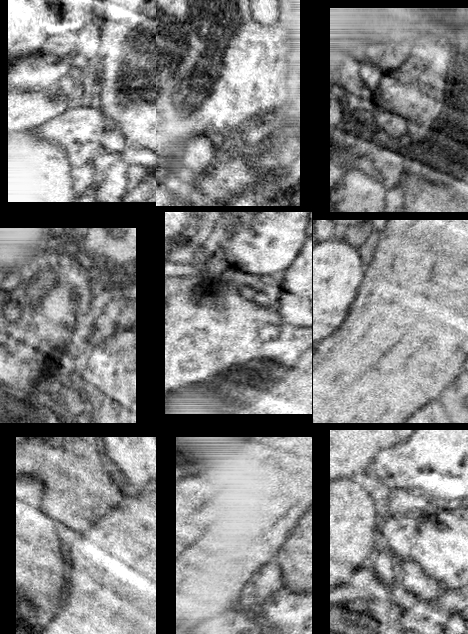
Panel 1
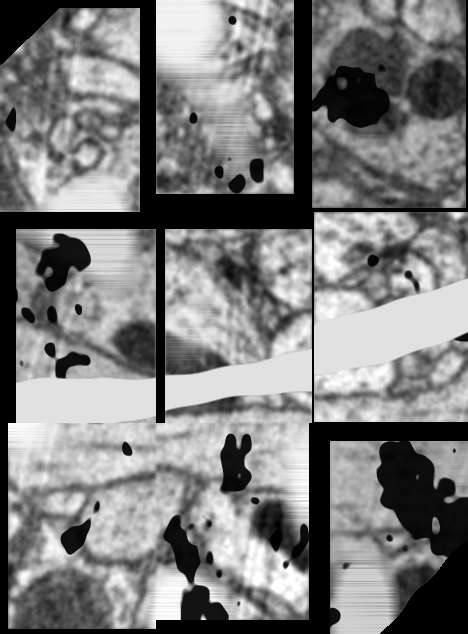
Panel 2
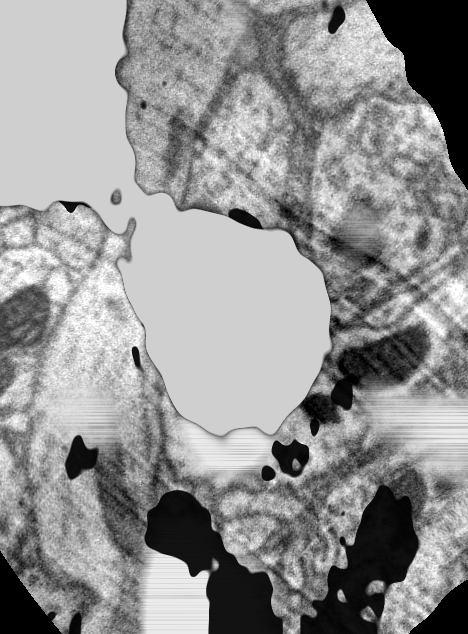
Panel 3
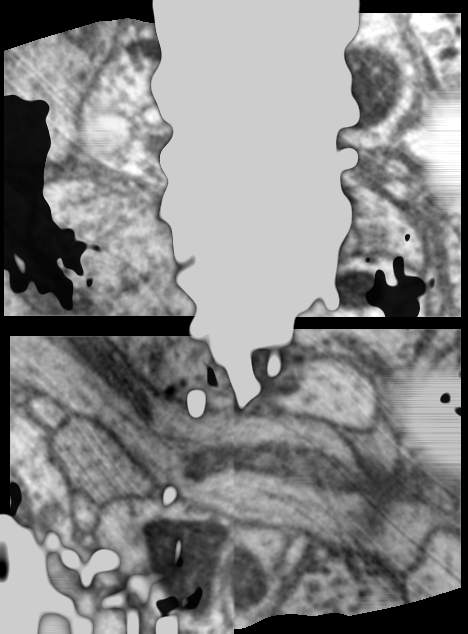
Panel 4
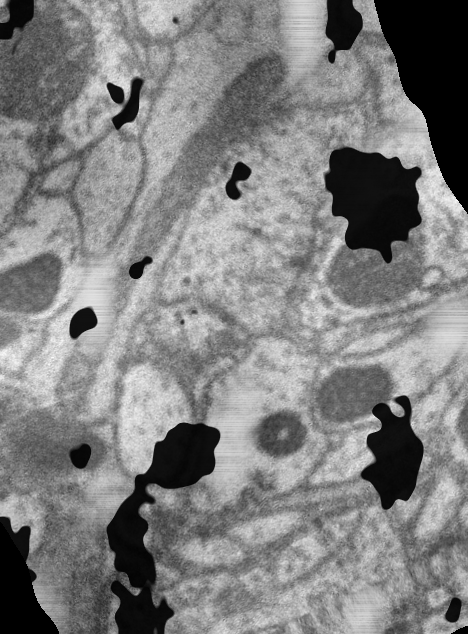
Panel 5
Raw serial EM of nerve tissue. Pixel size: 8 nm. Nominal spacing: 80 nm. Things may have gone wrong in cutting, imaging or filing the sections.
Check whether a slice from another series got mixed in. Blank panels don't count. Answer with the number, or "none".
none

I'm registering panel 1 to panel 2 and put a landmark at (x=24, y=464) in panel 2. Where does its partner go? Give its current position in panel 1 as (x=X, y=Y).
(x=204, y=592)

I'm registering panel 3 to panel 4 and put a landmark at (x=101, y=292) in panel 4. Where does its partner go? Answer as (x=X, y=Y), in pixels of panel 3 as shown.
(x=205, y=164)

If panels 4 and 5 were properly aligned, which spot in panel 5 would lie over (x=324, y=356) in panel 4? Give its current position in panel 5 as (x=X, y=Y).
(x=198, y=411)

